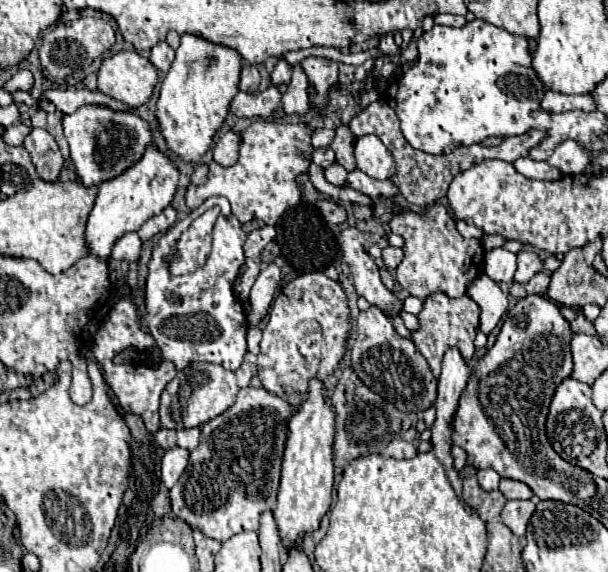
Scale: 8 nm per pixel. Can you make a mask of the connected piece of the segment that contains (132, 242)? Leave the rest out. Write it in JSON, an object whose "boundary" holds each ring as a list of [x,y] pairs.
{"boundary":[[[128,232],[124,236],[120,236],[112,248],[110,258],[112,260],[128,260],[128,262],[136,262],[140,256],[140,248],[142,248],[142,240],[138,238],[136,232]]]}

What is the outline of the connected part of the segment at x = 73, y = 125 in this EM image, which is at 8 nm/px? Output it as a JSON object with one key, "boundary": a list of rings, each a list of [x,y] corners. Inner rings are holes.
{"boundary":[[[82,106],[62,120],[64,136],[70,144],[70,156],[76,166],[80,182],[86,186],[100,184],[122,174],[134,160],[140,160],[146,144],[152,142],[148,124],[132,112],[114,112],[104,106]]]}

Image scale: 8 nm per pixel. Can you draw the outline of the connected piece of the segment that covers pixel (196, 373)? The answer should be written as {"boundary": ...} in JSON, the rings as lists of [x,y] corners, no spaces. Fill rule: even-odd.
{"boundary":[[[250,352],[246,354],[244,364],[236,372],[230,372],[230,370],[222,368],[220,364],[206,364],[206,362],[186,366],[182,372],[176,374],[176,378],[162,392],[162,398],[160,398],[162,428],[172,428],[172,430],[194,428],[194,426],[202,426],[208,420],[220,416],[222,412],[226,412],[226,408],[230,408],[234,404],[238,390],[248,386],[256,372],[258,372],[256,356]]]}

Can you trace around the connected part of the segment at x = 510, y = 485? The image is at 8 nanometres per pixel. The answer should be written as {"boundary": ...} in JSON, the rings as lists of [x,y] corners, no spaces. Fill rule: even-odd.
{"boundary":[[[502,478],[500,480],[500,492],[508,500],[530,500],[534,496],[534,492],[530,490],[528,484],[518,482],[518,480],[510,480],[510,478]]]}

